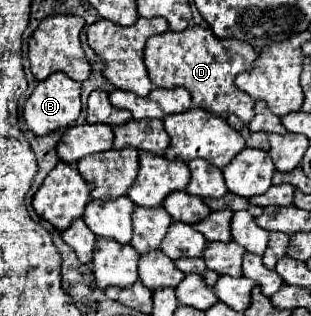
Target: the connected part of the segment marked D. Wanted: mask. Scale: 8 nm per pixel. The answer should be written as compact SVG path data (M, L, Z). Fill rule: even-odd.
M189 26L185 32L167 30L159 36L151 36L145 46L145 66L151 82L157 88L183 86L191 92L191 98L199 108L223 118L235 114L245 124L249 124L253 118L255 100L241 92L233 80L239 72L249 70L255 60L257 52L247 42L219 40L209 28L203 26Z

